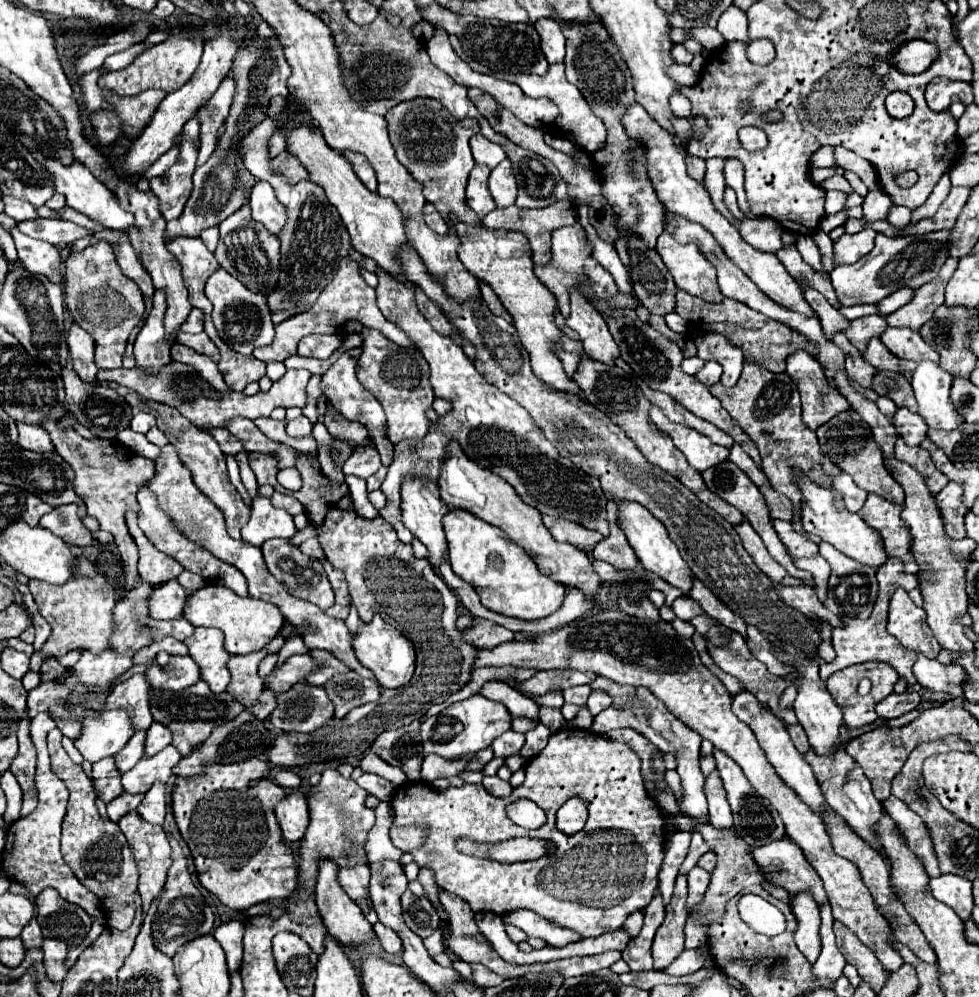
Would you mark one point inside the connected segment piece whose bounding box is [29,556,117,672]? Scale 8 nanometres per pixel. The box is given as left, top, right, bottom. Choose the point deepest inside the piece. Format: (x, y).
(80, 613)

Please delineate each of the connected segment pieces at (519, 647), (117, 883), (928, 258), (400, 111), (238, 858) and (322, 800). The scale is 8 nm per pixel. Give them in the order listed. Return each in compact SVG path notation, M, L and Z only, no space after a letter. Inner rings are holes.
M605 610L585 618L579 618L563 628L557 628L547 634L539 634L529 642L507 642L493 650L479 650L475 666L517 666L517 668L535 668L535 670L579 670L593 672L597 676L605 676L617 684L643 686L651 690L683 724L691 726L701 738L713 742L713 746L725 752L731 760L735 760L751 786L759 796L771 802L779 812L785 834L793 840L805 854L807 862L817 870L823 880L825 892L829 896L829 904L833 908L835 920L847 924L857 938L869 946L877 960L883 964L887 972L901 968L903 960L891 948L891 928L889 922L879 914L873 904L869 890L859 878L859 870L853 862L837 856L833 852L831 840L825 834L823 820L813 814L795 794L789 790L783 780L777 776L773 766L767 762L763 748L759 746L755 734L741 722L731 710L731 694L727 694L725 686L717 676L713 676L699 660L699 654L689 638L681 638L669 622L657 620L639 620L627 616L619 610ZM553 662L569 662L569 664L553 664Z
M53 728L47 734L49 756L51 756L51 770L65 782L69 790L69 804L67 814L63 818L63 838L61 838L61 854L65 862L71 866L75 876L101 900L105 910L107 926L117 930L127 930L133 922L133 892L137 888L139 872L133 860L133 854L127 846L127 840L115 822L103 820L95 806L95 790L87 774L79 764L75 764L65 748L61 746L61 730Z
M937 230L923 236L903 236L903 238L889 238L885 234L877 234L873 252L877 258L873 256L873 258L861 258L855 264L839 264L829 274L839 302L843 306L877 304L879 300L887 298L899 288L911 288L911 290L921 288L939 274L941 266L949 258L949 236L951 230Z
M423 98L423 102L399 102L385 114L385 120L389 124L389 140L395 148L397 160L425 186L425 200L435 204L449 226L453 226L451 218L481 226L481 218L469 210L465 198L467 178L475 166L469 138L479 132L477 120L455 120L437 100L431 98Z
M259 758L239 764L211 764L199 778L177 778L173 788L173 812L177 826L195 858L199 882L231 910L247 910L267 900L287 900L297 892L297 864L293 850L283 842L275 818L275 804L285 798L285 790L267 778L269 766Z
M325 770L321 782L311 788L309 792L309 812L311 822L307 832L301 840L301 862L299 862L299 882L313 890L315 874L317 874L317 860L319 858L333 858L337 866L355 866L359 860L369 862L365 856L365 838L369 828L375 822L375 812L365 806L367 790L363 790L355 780L343 778L337 770Z

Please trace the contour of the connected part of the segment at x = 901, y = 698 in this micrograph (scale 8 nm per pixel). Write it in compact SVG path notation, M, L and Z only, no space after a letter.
M911 692L911 694L889 694L887 698L883 698L883 700L875 706L875 710L877 710L877 714L879 714L881 718L891 720L891 718L899 718L899 716L903 716L905 712L917 708L919 700L921 700L921 698L919 698L917 692Z

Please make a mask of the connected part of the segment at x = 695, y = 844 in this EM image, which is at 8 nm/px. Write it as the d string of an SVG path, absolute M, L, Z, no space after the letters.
M693 832L693 834L691 834L691 846L689 846L689 852L687 852L687 856L685 856L685 862L683 862L681 868L679 868L679 874L687 874L687 872L697 864L699 856L705 854L707 850L709 850L709 846L707 846L705 840L701 838L701 834L699 834L699 832Z

